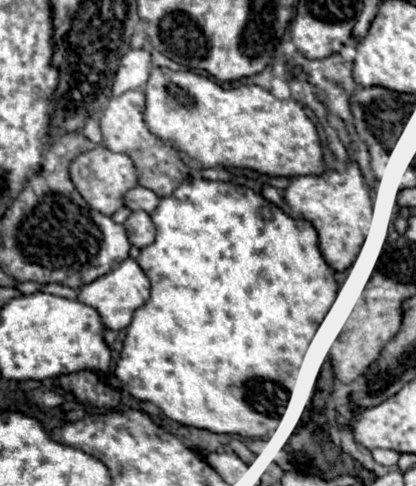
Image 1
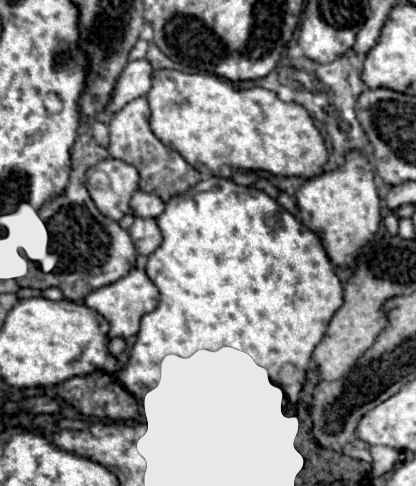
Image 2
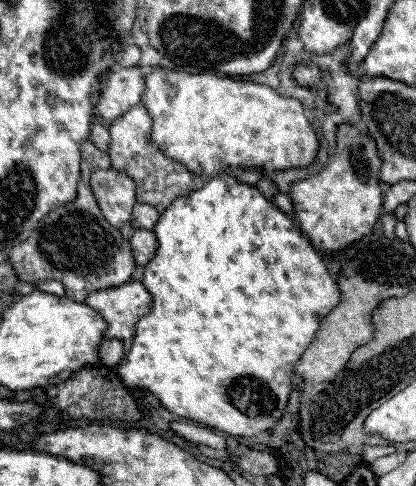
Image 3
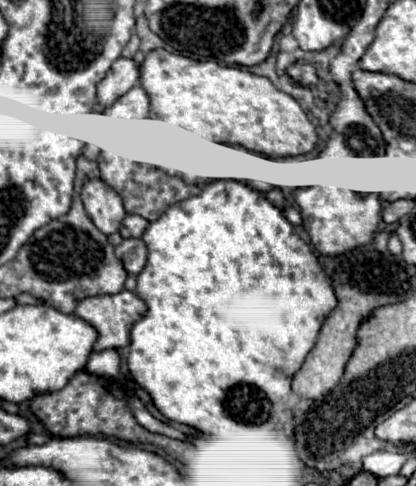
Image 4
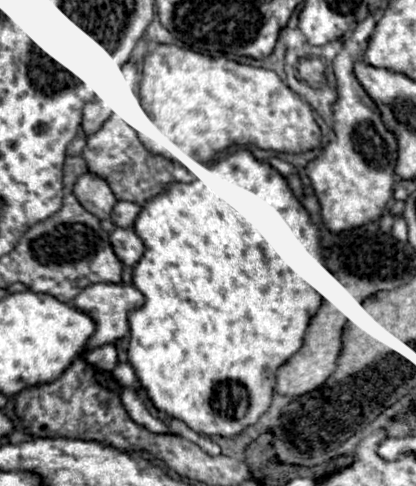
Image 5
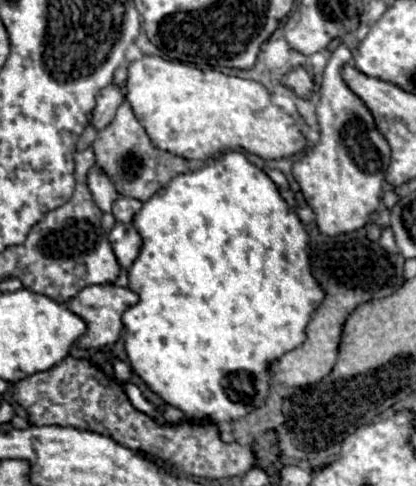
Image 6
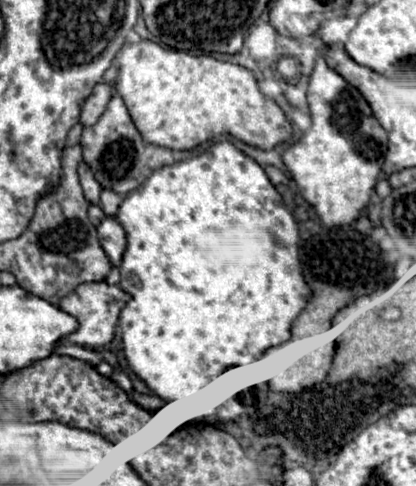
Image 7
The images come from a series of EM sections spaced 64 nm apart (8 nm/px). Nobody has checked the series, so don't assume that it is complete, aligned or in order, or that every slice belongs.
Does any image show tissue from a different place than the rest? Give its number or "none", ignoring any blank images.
none

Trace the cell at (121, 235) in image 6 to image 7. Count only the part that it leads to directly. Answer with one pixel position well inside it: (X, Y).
(113, 238)

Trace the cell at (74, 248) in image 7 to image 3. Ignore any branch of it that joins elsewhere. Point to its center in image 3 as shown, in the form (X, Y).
(81, 248)

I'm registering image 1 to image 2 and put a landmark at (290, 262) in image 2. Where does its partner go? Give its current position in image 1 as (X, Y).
(279, 256)

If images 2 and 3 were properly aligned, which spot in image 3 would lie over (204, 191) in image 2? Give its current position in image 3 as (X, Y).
(203, 199)

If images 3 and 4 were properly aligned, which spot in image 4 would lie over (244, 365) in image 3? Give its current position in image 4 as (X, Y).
(249, 376)

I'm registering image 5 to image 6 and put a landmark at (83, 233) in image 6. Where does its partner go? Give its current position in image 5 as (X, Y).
(79, 237)

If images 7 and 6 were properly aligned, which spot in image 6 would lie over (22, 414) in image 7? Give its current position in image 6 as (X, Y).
(24, 420)

